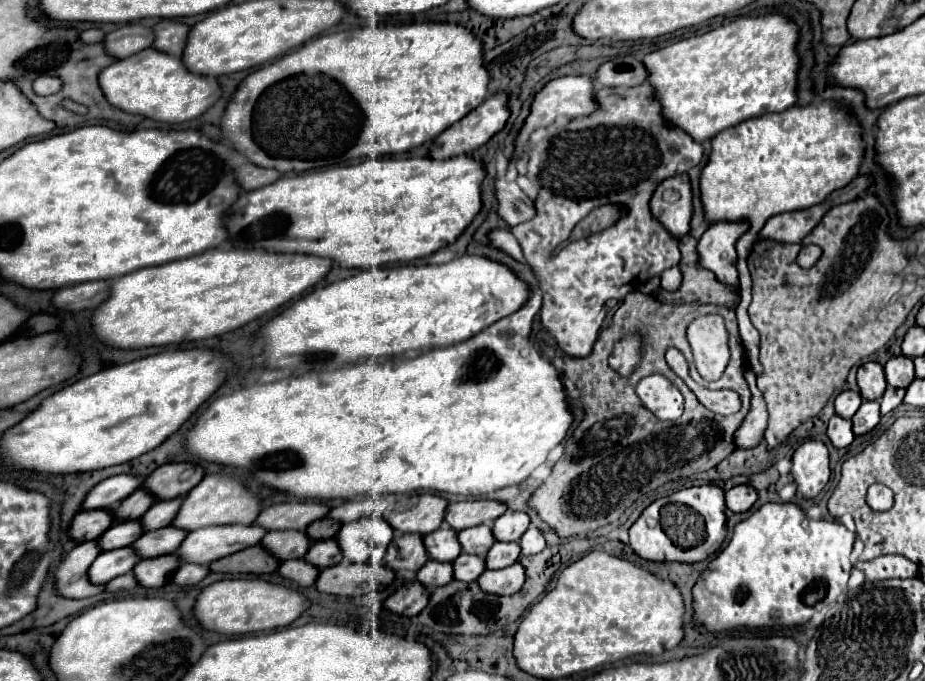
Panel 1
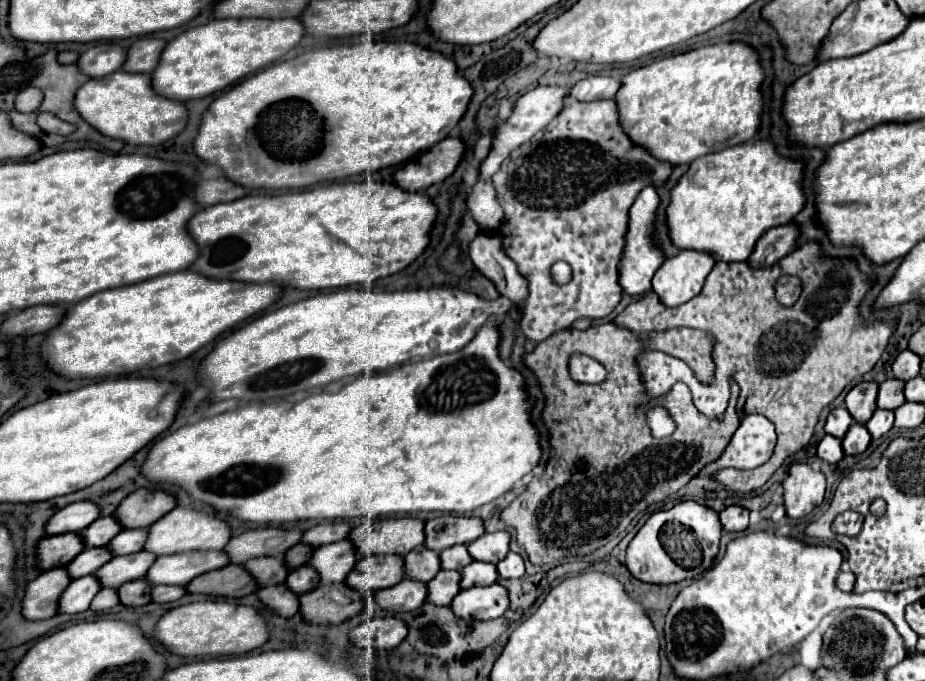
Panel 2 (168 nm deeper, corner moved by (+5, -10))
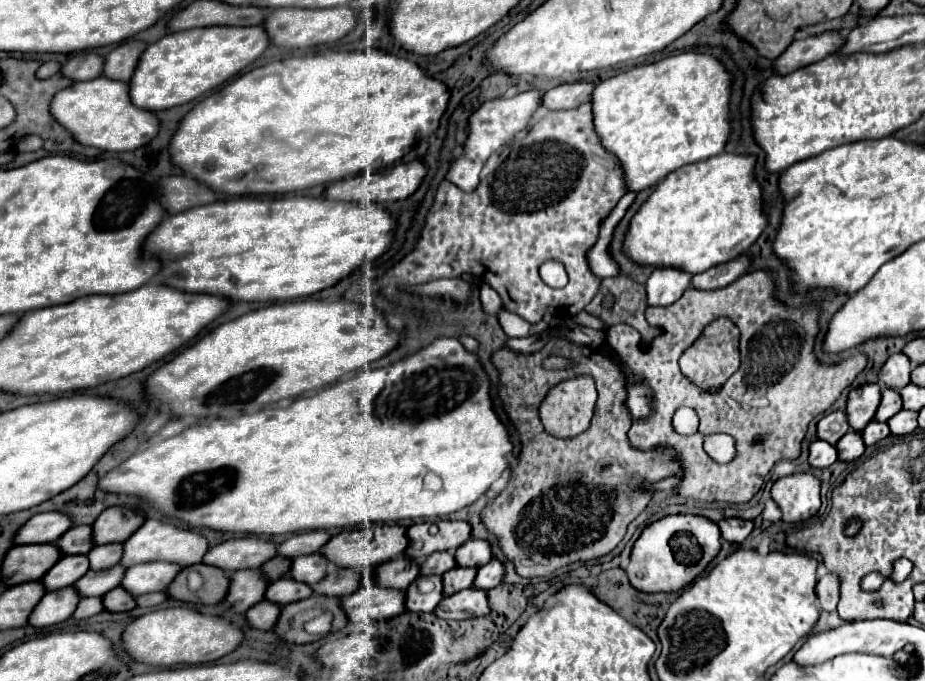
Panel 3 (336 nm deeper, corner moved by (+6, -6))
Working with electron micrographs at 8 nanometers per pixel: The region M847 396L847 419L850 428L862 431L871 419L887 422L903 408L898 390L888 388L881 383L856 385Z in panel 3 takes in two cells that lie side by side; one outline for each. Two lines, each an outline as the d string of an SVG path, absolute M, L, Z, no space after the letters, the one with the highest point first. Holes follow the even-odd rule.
M865 383L856 385L847 396L847 419L850 428L862 431L867 423L875 418L875 412L881 401L881 383Z
M883 386L881 391L881 401L877 412L875 412L874 419L887 422L892 415L901 411L901 408L903 408L903 401L898 390Z

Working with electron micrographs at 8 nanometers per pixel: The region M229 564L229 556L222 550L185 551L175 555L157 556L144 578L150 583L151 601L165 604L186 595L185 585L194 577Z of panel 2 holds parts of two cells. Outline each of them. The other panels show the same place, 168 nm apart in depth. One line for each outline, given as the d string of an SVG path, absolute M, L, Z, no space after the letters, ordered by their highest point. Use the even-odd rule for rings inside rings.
M222 550L185 551L175 555L157 556L144 578L151 586L179 585L185 587L194 577L229 564Z
M158 585L153 587L151 592L151 601L165 604L178 601L183 595L186 595L186 588L179 585Z

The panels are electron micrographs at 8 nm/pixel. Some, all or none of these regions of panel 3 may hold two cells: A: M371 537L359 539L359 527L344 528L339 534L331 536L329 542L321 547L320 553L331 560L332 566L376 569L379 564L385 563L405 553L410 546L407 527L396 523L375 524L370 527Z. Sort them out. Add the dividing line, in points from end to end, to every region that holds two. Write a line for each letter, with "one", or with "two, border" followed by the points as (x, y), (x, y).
A: one

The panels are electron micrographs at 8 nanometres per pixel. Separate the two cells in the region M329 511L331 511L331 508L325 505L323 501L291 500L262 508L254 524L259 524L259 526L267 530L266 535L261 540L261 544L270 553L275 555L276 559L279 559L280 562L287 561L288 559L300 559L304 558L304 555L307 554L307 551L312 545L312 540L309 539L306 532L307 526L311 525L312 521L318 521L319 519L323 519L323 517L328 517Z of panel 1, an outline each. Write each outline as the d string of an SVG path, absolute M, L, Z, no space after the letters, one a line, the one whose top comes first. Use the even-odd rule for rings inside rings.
M291 500L262 508L254 524L259 524L267 531L298 530L306 532L307 526L311 525L312 521L328 517L329 511L331 508L323 501Z
M273 530L267 531L261 544L282 562L288 559L304 558L312 545L312 540L304 531Z

